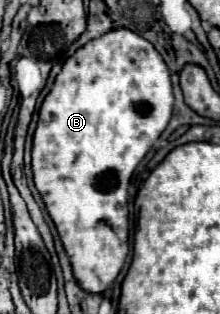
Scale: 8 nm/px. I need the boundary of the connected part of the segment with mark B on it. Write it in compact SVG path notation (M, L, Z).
M125 27L111 29L79 47L63 63L39 109L31 147L33 181L71 257L75 277L91 293L105 293L125 263L129 251L127 187L139 161L165 131L171 111L171 73L163 57L147 39Z

